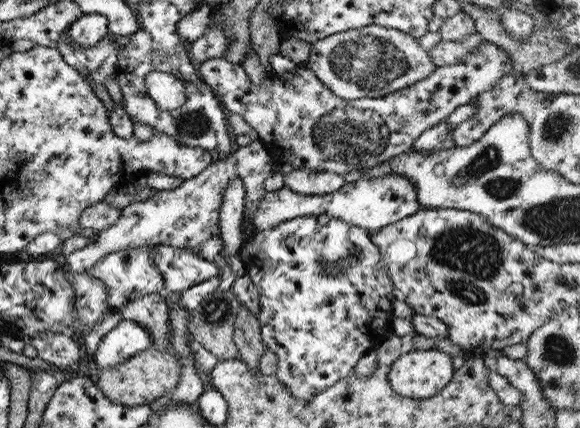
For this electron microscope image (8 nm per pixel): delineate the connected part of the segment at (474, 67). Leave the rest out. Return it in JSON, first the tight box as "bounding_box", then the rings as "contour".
{"bounding_box":[193,40,512,175],"contour":[[[482,40],[480,45],[472,53],[463,56],[460,62],[435,67],[432,74],[412,86],[381,97],[344,100],[330,92],[306,66],[296,66],[285,73],[271,73],[258,85],[248,79],[240,64],[232,64],[223,57],[193,63],[199,77],[213,89],[224,111],[239,114],[258,140],[267,146],[274,161],[292,161],[296,169],[322,169],[340,175],[352,170],[372,168],[390,157],[410,151],[412,143],[420,133],[443,122],[443,118],[454,108],[487,91],[496,84],[500,76],[512,69],[509,56],[500,47]]]}

